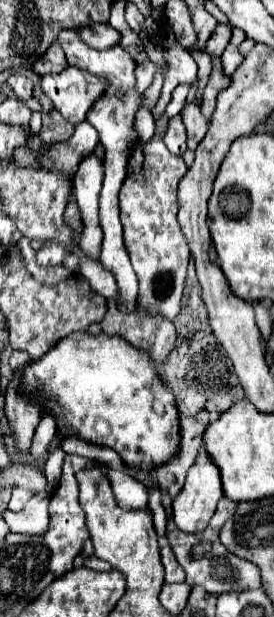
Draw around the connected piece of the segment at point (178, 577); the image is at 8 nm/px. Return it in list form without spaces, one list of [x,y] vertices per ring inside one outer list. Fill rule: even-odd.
[[[167,545],[161,549],[161,561],[165,567],[165,583],[183,583],[185,581],[183,567],[179,567],[175,555],[171,555],[171,549]]]

